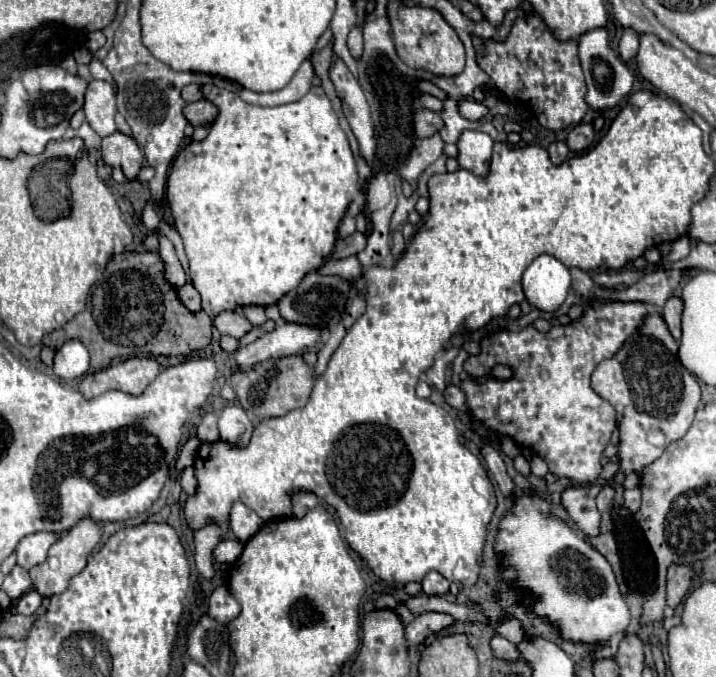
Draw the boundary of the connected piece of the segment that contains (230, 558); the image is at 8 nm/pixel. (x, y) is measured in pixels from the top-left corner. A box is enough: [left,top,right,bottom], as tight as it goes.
[213,540,244,564]

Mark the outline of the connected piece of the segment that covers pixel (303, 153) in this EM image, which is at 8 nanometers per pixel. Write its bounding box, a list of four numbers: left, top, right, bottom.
[167,86,359,318]

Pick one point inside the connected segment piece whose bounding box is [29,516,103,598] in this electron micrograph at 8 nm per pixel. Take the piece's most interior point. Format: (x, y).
(68, 556)

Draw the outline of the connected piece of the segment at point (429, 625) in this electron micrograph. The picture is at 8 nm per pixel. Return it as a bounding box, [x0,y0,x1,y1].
[405,612,453,644]

